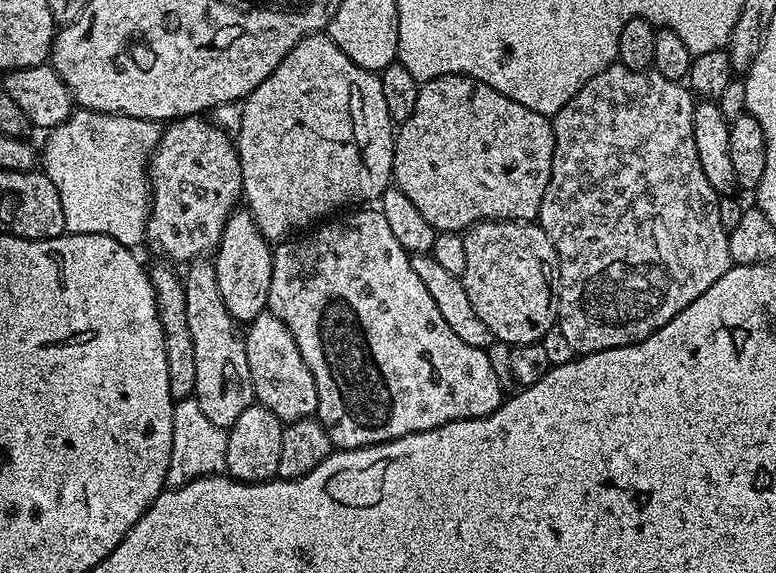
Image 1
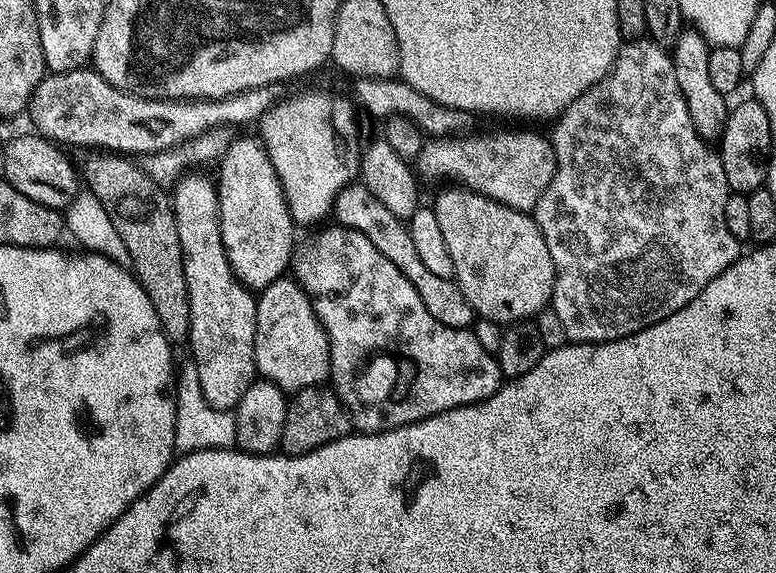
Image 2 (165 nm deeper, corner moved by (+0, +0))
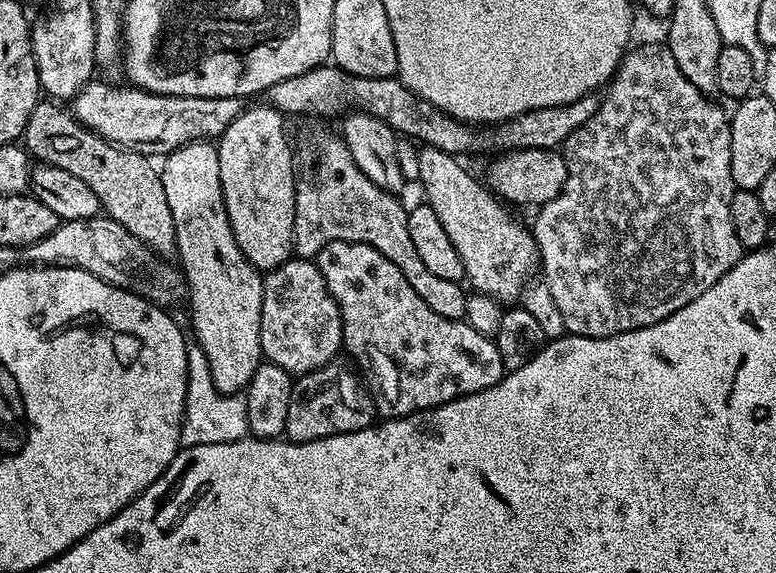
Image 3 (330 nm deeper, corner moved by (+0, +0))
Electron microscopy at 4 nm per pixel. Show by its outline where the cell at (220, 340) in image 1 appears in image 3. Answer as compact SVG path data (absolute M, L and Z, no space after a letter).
M193 140L190 144L184 144L180 148L175 148L173 152L167 153L163 157L164 164L160 168L160 177L162 186L166 190L166 202L170 205L170 214L174 214L174 234L176 235L176 256L178 257L179 267L184 274L184 281L188 284L187 303L192 303L192 332L195 343L200 345L200 349L206 354L206 362L210 366L210 378L214 378L214 386L220 392L231 392L240 394L245 391L254 378L254 370L262 363L262 353L260 350L260 327L262 326L262 302L264 301L264 276L252 265L238 250L238 242L234 242L234 230L230 230L230 218L226 214L226 202L222 194L222 178L218 170L218 154L216 153L216 144L206 140Z

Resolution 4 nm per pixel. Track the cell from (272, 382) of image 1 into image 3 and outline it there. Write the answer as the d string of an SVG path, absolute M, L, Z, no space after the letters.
M293 258L286 261L282 266L278 266L272 272L264 276L264 301L262 302L262 326L260 327L260 350L263 359L274 366L282 366L292 377L305 376L308 372L313 372L321 368L323 364L331 364L337 359L336 351L341 351L344 343L344 331L342 330L342 314L334 302L334 298L326 290L326 282L318 270L318 266L308 258Z

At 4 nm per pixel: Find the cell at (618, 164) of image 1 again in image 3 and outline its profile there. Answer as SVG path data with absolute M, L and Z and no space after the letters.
M663 43L644 44L641 48L635 48L633 47L631 50L625 52L624 59L620 61L620 67L617 68L615 76L612 77L606 91L600 97L600 105L597 112L594 113L594 118L590 118L590 122L586 122L586 126L578 126L578 130L574 130L574 134L570 134L570 138L566 138L566 142L562 146L562 155L566 162L566 182L562 186L558 198L539 205L537 212L540 213L536 216L536 225L531 225L530 228L532 235L536 237L536 248L540 252L539 267L542 269L542 282L550 290L550 298L554 298L554 306L558 306L559 312L562 313L562 322L565 329L574 336L613 336L614 334L622 334L623 332L638 330L646 326L654 326L658 322L662 322L662 318L666 318L670 314L682 310L682 306L686 306L686 302L694 302L694 298L698 298L698 294L710 290L710 286L714 286L714 282L718 282L718 278L722 278L722 274L726 274L726 270L734 267L740 261L742 255L742 249L738 242L738 234L734 234L734 222L730 222L730 198L734 191L734 185L732 183L732 175L730 174L729 113L727 111L723 112L712 101L712 98L700 92L698 86L694 86L694 82L690 82L686 78L686 74L682 74L682 70L678 70L678 62L674 62L674 54L670 54L670 50Z

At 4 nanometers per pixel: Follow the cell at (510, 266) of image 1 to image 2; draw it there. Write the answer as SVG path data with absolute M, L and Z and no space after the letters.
M448 186L445 192L440 192L436 196L436 201L431 201L430 207L434 210L434 214L438 214L438 223L442 229L444 241L447 248L450 249L450 259L454 262L454 277L456 285L462 290L462 294L466 294L466 302L470 302L473 313L479 319L493 320L496 324L507 326L510 324L519 324L521 322L531 321L540 315L549 307L552 298L552 287L556 281L556 267L550 258L550 250L546 250L546 238L542 238L542 230L536 225L535 219L527 212L519 212L505 204L494 202L490 198L486 198L477 192L470 192L463 186Z

